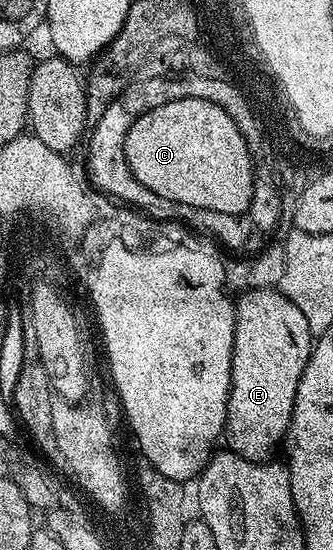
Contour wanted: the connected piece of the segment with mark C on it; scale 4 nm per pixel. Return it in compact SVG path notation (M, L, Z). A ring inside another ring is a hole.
M181 94L175 102L167 102L153 110L147 110L134 122L127 134L125 157L127 158L127 166L131 166L131 174L135 174L135 178L139 178L139 182L143 186L147 186L149 193L156 197L158 201L163 198L171 198L171 202L179 202L183 206L199 206L203 210L219 210L219 214L231 214L232 216L239 216L249 211L255 179L254 160L239 126L233 120L232 111L224 103L215 100L204 100L203 98L189 98Z

